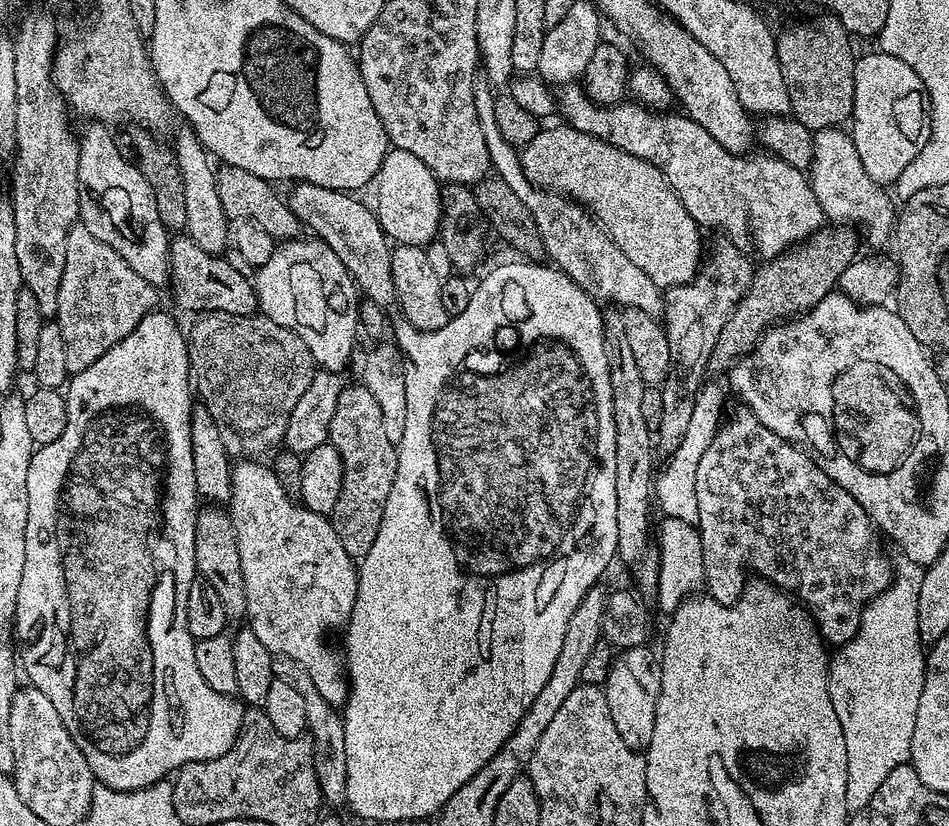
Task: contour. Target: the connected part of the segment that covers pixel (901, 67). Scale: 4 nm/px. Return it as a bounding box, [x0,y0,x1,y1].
[850,50,932,185]

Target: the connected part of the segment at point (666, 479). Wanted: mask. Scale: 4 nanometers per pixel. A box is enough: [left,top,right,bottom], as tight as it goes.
[654,384,724,525]

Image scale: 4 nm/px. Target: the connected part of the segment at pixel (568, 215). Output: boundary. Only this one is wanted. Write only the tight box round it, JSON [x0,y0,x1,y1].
[476,87,664,317]

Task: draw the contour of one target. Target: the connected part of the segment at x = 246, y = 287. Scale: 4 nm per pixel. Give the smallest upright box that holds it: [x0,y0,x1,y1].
[168,234,257,316]

